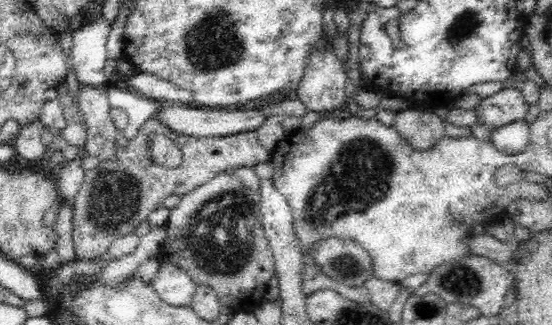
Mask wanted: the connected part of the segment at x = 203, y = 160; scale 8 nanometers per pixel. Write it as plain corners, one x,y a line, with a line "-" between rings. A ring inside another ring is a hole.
151,117
141,129
139,135
129,141
127,149
117,147
115,157
101,161
99,167
91,169
85,173
83,185
79,189
79,193
75,195
75,209
73,209
73,241
75,241
75,251
77,251
77,259
85,259
85,261
99,261
99,257
103,257
109,251
109,245
119,239
125,237
129,233
135,233
135,229
147,221
147,217
151,213
155,213
161,203
171,197
171,195
181,195
185,197
187,193
191,193
193,189
197,189
199,185
205,185
209,179
213,179
217,173
229,173
229,169
235,167
257,167
259,163
267,163
271,161
271,155
259,141
259,133
257,131
245,131
239,135
231,135
231,137
223,137
223,139
191,139
185,135
179,135
171,129
167,129
159,119
-
151,135
161,135
167,139
173,139
175,145
179,145
181,153
183,153
183,163
179,167
161,167
161,165
153,165
149,161
149,137

